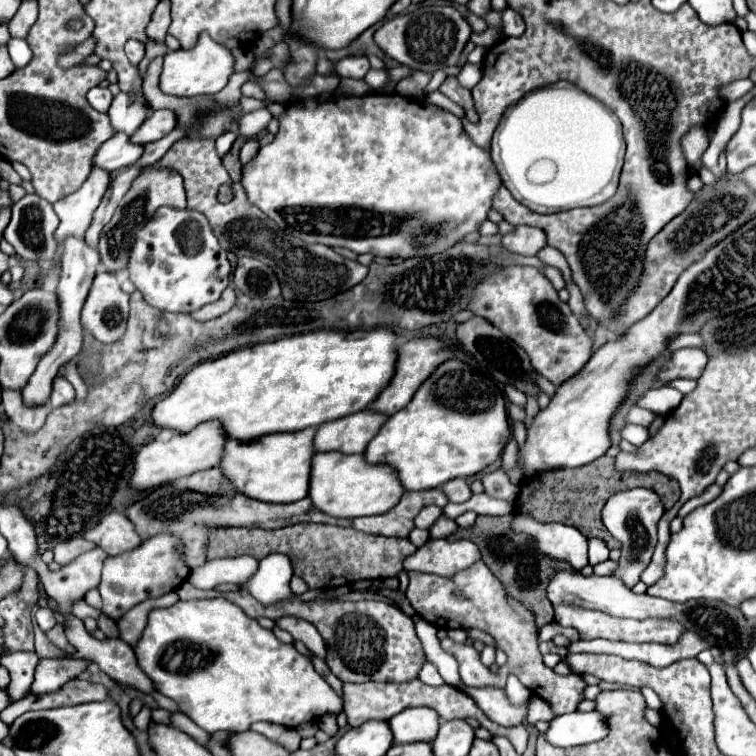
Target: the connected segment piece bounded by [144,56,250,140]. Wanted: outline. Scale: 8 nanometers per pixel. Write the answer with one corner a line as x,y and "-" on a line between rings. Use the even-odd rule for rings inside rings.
156,56
148,66
148,72
144,76
144,96
146,100
150,102
150,106
156,110
156,108
168,108
176,114
176,120
178,120
178,126
184,126
186,128
186,136
188,138
218,138
220,134
224,134
228,130
230,124
238,122
238,118
242,116
242,106
240,106
240,84
234,82
234,76
250,76
250,72
236,72
230,76
228,84
216,92
216,94
208,94
208,96
196,96
196,98
172,98
172,96
166,96
160,92
158,88
158,82
156,82
156,76
160,74
162,70
163,57

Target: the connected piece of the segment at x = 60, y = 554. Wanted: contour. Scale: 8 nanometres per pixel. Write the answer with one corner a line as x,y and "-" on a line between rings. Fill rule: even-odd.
72,538
68,542
60,542
60,544
56,544
56,550
54,550
54,562
66,566
74,558
78,558
80,554
84,554
84,552
88,552
92,548
96,548
96,544
88,542
84,538

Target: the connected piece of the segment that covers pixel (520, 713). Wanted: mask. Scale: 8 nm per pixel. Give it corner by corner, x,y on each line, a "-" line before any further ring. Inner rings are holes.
462,686
462,690
484,710
484,714
490,720
504,727
520,725
526,718
528,706
512,706
506,700
504,690
500,690
500,688
470,688
470,686

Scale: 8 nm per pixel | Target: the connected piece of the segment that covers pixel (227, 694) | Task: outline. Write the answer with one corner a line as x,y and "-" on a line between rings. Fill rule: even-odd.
224,598
200,602
176,602
170,608
152,610
140,642
134,648
140,668
152,678
156,690
178,702
180,710
208,734
218,730
246,732
252,722
274,722
296,728
302,722
318,720
328,712
342,712
342,698
314,670
312,662
292,644
276,640
272,630
262,628
238,606

